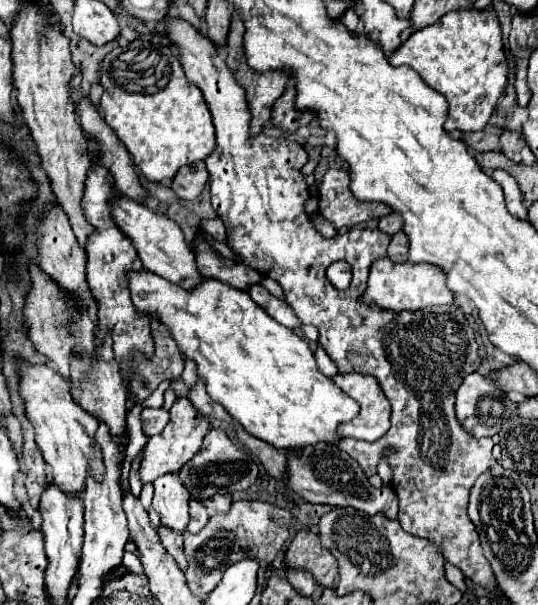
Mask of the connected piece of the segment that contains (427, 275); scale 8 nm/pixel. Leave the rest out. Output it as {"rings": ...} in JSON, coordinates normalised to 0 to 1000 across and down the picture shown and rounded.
{"rings":[[[721,423],[703,426],[691,436],[688,463],[680,486],[673,493],[677,499],[699,499],[710,509],[747,516],[747,512],[777,512],[792,506],[814,506],[814,502],[840,502],[840,483],[829,473],[829,450],[807,436],[770,436],[770,433],[729,433]]]}

